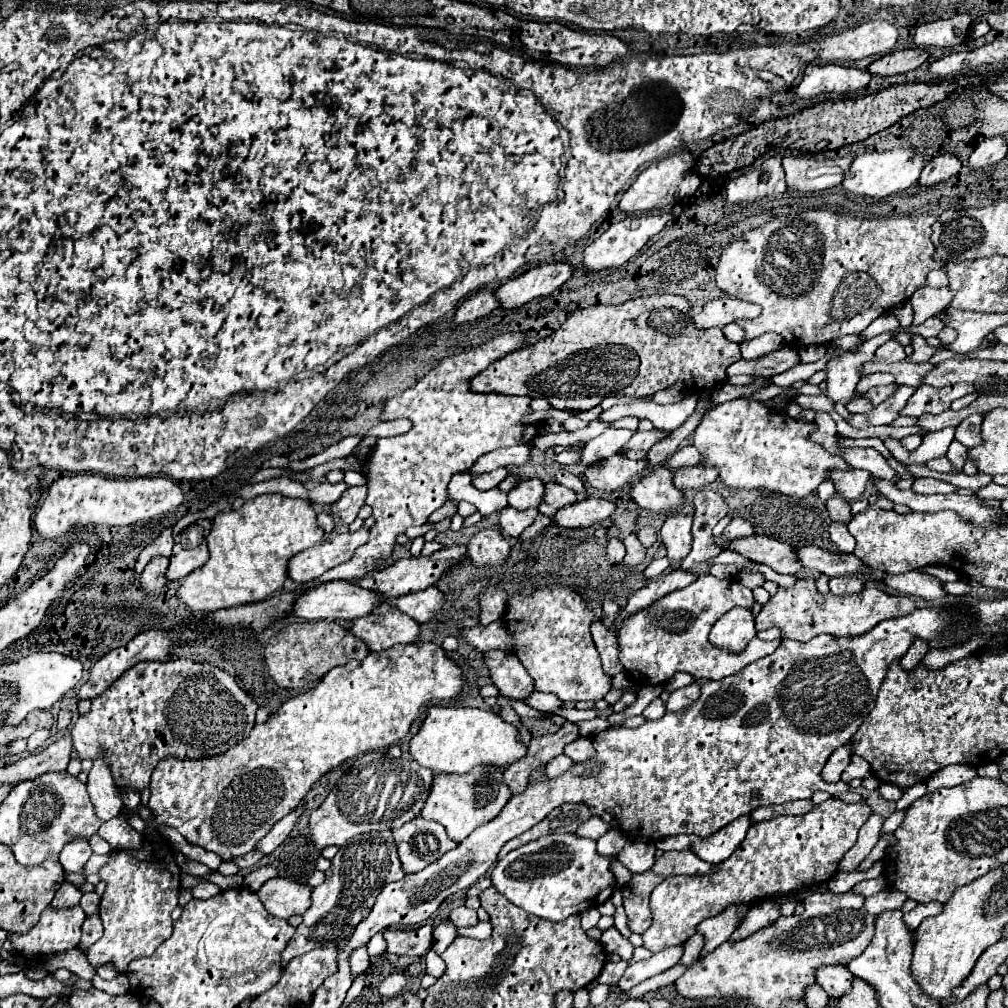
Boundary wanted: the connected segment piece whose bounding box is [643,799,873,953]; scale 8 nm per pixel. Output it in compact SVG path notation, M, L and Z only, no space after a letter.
M827 799L821 805L815 805L809 813L801 817L791 817L791 815L779 815L771 821L761 821L753 823L747 831L747 837L743 843L731 853L729 859L723 863L715 865L715 871L711 875L679 875L679 877L669 877L663 883L659 883L653 893L651 893L651 913L653 913L653 923L651 927L643 933L643 945L651 951L663 951L673 945L683 945L691 935L697 933L697 925L709 917L719 915L731 905L751 905L759 899L771 897L771 895L787 895L793 891L799 891L803 887L819 887L835 875L837 865L841 857L855 845L857 841L857 831L859 827L867 821L867 817L873 813L873 809L867 803L843 803L841 799Z

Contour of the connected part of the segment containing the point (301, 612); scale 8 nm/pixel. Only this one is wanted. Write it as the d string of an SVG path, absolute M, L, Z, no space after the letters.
M331 581L315 587L307 587L301 593L301 599L295 601L295 611L291 615L305 621L321 619L357 619L367 615L381 601L377 593L351 585L347 581Z

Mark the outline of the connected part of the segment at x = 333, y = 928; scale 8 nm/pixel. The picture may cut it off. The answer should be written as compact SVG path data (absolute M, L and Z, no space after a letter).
M389 829L371 831L351 839L351 843L343 845L331 859L331 867L325 871L325 881L313 889L313 903L303 913L303 923L297 927L293 939L283 951L283 965L315 947L339 947L339 943L351 935L355 923L363 921L367 911L371 911L371 905L375 905L375 895L379 895L387 883L399 881L401 877L403 869Z

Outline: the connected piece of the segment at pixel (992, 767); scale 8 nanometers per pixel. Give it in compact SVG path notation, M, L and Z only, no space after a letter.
M993 761L993 763L977 767L977 775L981 777L1000 779L1001 772L997 763Z

